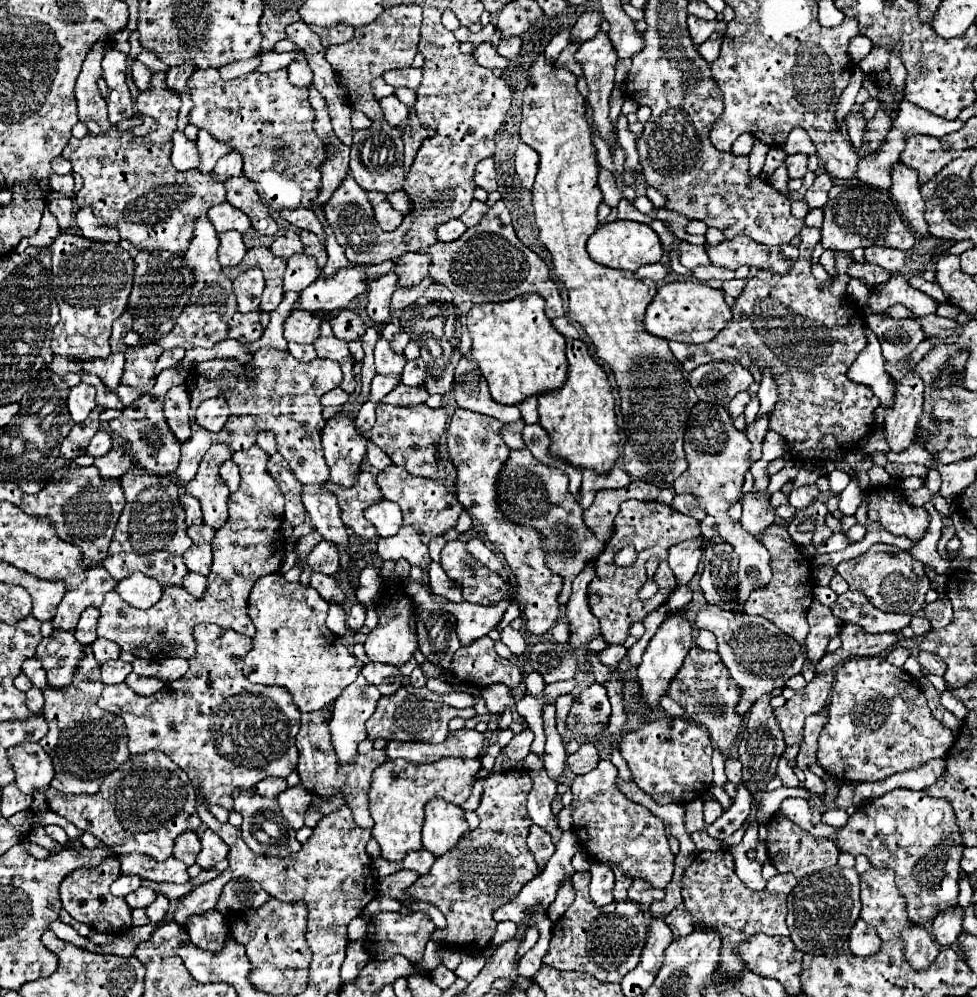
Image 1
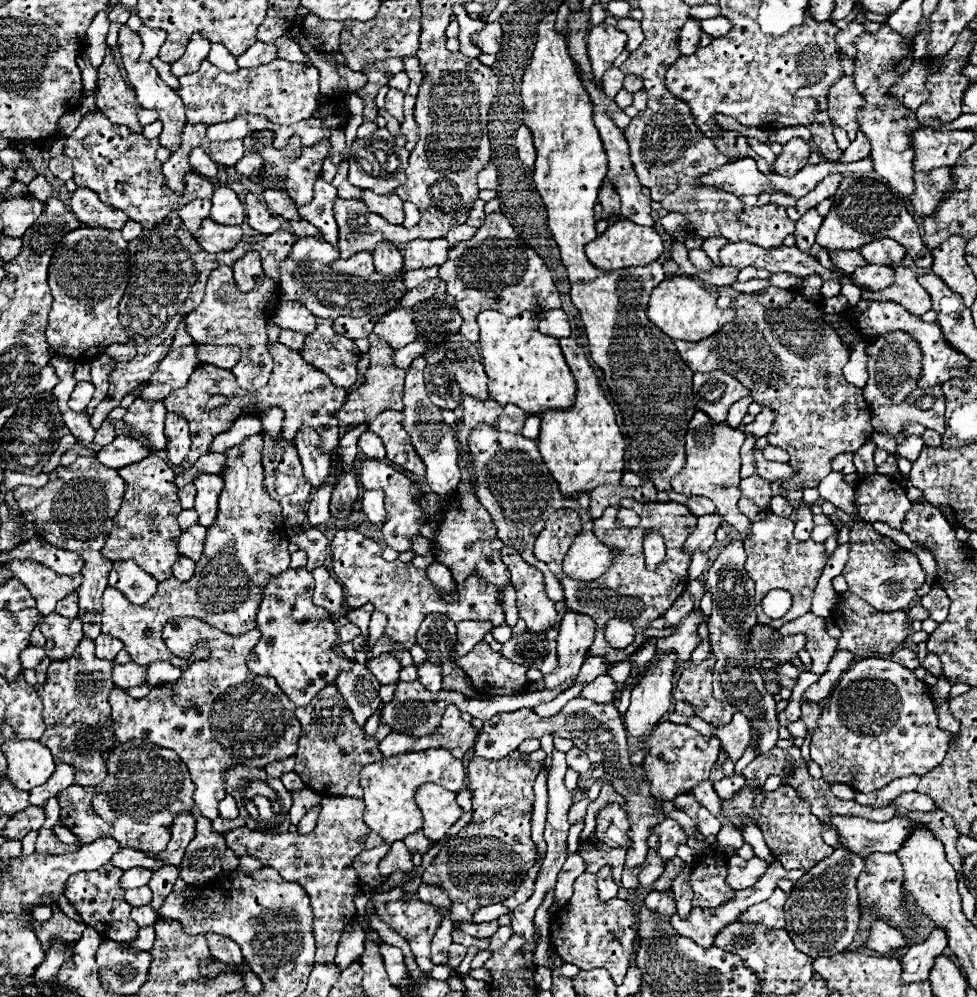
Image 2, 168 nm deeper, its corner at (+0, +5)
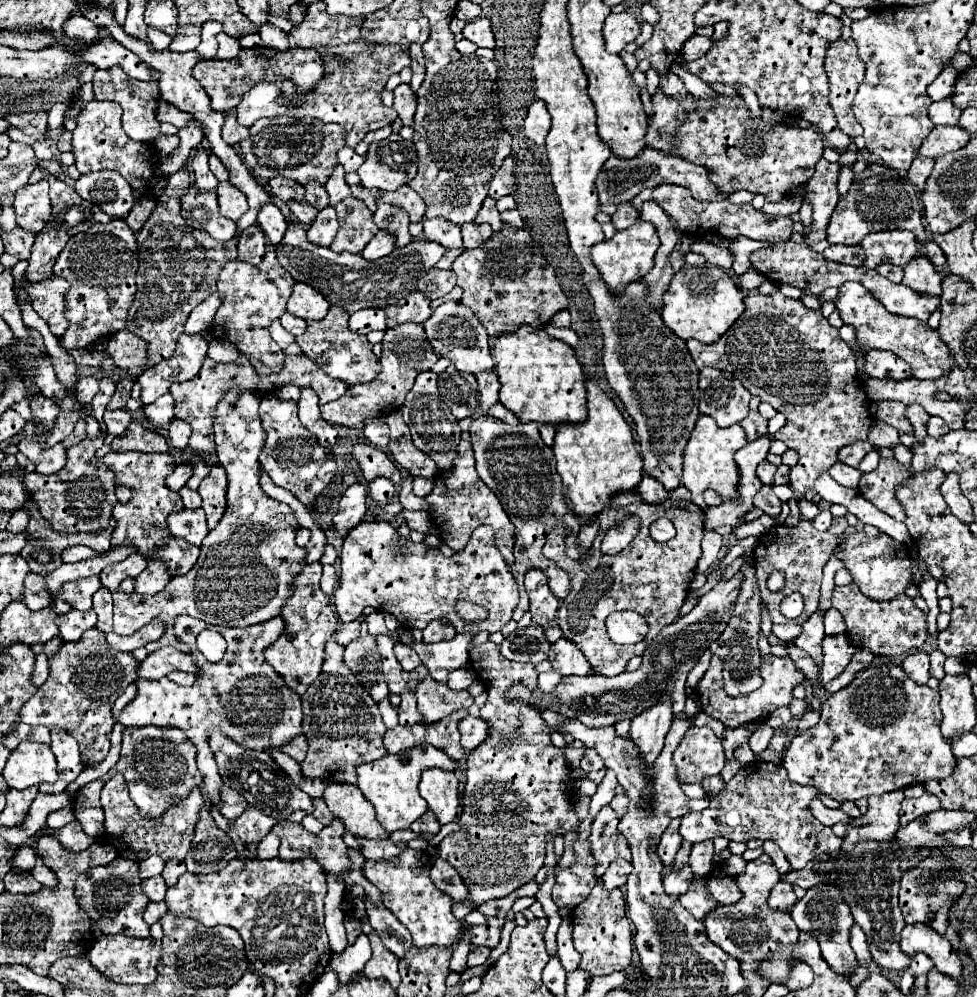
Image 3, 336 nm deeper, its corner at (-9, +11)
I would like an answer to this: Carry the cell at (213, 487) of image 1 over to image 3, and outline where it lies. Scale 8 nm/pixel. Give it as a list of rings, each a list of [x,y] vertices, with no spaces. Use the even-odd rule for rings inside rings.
[[[213,466],[209,476],[203,478],[197,490],[203,498],[203,510],[207,514],[207,526],[213,530],[227,506],[227,474],[219,466]]]

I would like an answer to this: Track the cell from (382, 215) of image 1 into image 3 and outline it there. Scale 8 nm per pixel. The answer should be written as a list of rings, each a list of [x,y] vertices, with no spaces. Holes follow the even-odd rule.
[[[401,186],[395,192],[385,192],[383,200],[387,204],[403,208],[411,216],[411,222],[421,222],[423,216],[425,216],[425,202],[423,202],[423,198],[415,190],[411,190],[409,186]]]

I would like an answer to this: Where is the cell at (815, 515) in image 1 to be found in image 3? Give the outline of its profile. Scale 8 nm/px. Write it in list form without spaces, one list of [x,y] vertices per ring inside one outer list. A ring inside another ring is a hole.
[[[801,498],[801,500],[799,500],[799,512],[801,512],[801,516],[803,516],[805,520],[813,520],[813,518],[819,514],[819,506],[813,504],[813,502],[807,500],[807,498]]]

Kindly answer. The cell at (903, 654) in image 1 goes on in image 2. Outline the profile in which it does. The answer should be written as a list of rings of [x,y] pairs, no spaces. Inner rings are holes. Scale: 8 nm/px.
[[[900,648],[900,650],[896,650],[890,658],[892,658],[894,662],[910,668],[910,670],[914,670],[914,668],[920,666],[920,664],[918,664],[918,654],[916,654],[914,650],[910,650],[910,648]]]

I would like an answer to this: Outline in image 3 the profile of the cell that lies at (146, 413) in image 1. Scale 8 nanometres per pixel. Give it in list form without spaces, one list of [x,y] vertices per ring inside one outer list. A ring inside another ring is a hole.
[[[167,392],[149,406],[143,406],[143,412],[151,424],[163,426],[173,420],[173,396]]]

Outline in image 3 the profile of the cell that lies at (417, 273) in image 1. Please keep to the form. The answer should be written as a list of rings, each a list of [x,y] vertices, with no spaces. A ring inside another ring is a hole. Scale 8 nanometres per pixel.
[[[429,218],[423,220],[425,238],[437,242],[445,248],[461,248],[461,226],[449,222],[447,218]]]

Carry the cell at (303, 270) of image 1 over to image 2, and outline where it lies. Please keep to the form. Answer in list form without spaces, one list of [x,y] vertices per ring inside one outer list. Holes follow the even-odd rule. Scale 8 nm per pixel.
[[[300,238],[294,242],[292,250],[290,250],[290,258],[296,262],[296,264],[302,264],[302,262],[324,262],[324,264],[330,264],[334,260],[338,260],[338,252],[322,238]]]

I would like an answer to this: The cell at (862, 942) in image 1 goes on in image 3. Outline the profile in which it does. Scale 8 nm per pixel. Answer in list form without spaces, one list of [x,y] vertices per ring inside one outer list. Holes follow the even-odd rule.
[[[907,924],[901,932],[901,950],[909,956],[913,952],[927,954],[935,968],[955,980],[961,980],[961,958],[951,948],[949,940],[937,934],[933,928],[925,924]]]

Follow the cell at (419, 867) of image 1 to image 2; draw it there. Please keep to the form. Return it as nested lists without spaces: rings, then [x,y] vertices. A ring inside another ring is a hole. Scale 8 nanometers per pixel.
[[[422,830],[406,836],[406,838],[404,838],[404,844],[406,844],[406,848],[408,848],[412,854],[414,854],[414,852],[426,854],[426,852],[430,850],[430,846],[432,846],[432,842],[422,834]]]

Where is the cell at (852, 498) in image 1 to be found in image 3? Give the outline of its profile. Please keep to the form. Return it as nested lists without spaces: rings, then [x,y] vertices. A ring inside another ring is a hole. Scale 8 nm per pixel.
[[[857,522],[855,526],[849,526],[845,530],[845,538],[837,546],[835,556],[845,564],[845,568],[853,576],[853,582],[859,586],[859,590],[871,600],[879,600],[879,602],[891,600],[903,594],[903,590],[909,584],[913,584],[911,582],[911,558],[909,556],[897,558],[897,540],[889,538],[887,534],[881,534],[879,530],[863,522]]]

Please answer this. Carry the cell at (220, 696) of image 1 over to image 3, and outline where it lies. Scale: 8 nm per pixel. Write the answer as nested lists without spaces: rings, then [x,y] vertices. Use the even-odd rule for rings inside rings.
[[[179,616],[175,620],[175,636],[183,640],[189,648],[191,654],[199,660],[201,670],[205,670],[191,688],[183,688],[174,682],[169,682],[167,677],[161,680],[137,680],[137,694],[135,698],[121,710],[117,716],[117,722],[123,726],[175,726],[181,728],[187,738],[197,746],[197,766],[199,772],[203,774],[203,784],[207,790],[209,800],[213,806],[219,806],[219,788],[223,784],[215,758],[209,750],[207,744],[207,732],[219,730],[233,738],[235,742],[243,744],[245,748],[253,750],[269,750],[269,748],[281,748],[283,744],[291,742],[295,736],[301,734],[301,698],[285,686],[283,678],[275,674],[275,670],[265,662],[263,650],[273,646],[273,642],[279,638],[279,634],[285,628],[285,620],[281,616],[271,618],[269,622],[261,622],[255,626],[247,628],[219,628],[215,626],[217,632],[221,632],[227,640],[227,652],[223,662],[211,664],[207,658],[199,652],[195,646],[195,638],[199,632],[209,628],[205,622],[191,618],[191,616]]]

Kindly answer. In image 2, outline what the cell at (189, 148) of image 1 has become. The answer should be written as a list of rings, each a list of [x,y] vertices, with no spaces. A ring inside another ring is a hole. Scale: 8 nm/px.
[[[196,146],[188,154],[188,162],[190,162],[194,172],[198,172],[198,174],[202,174],[206,178],[216,178],[216,174],[218,174],[218,164],[210,160],[210,156],[206,154],[206,150],[202,146]]]

